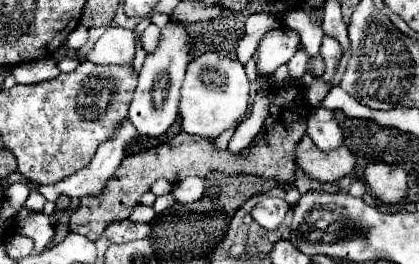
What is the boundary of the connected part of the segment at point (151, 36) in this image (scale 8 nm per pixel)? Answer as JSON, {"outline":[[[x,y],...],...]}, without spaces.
{"outline":[[[151,23],[151,25],[143,31],[141,41],[143,41],[143,47],[145,47],[145,51],[147,51],[147,53],[155,51],[155,47],[157,47],[157,43],[159,43],[159,27]]]}

